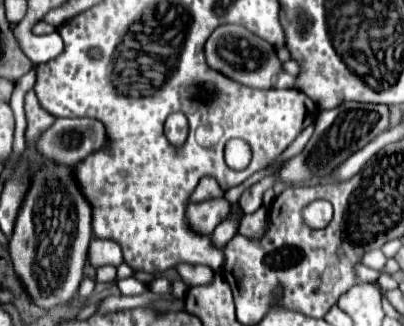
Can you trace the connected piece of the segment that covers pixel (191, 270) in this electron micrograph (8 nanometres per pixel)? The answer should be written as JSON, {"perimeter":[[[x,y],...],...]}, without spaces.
{"perimeter":[[[179,263],[177,267],[181,279],[185,281],[187,287],[197,287],[197,285],[207,285],[213,279],[213,271],[203,265],[189,265],[189,263]]]}

